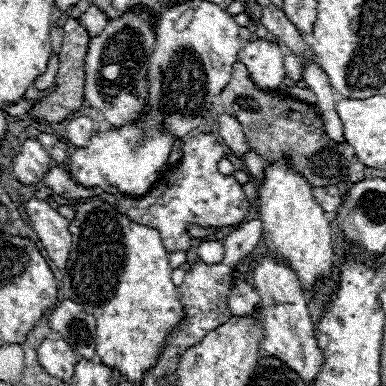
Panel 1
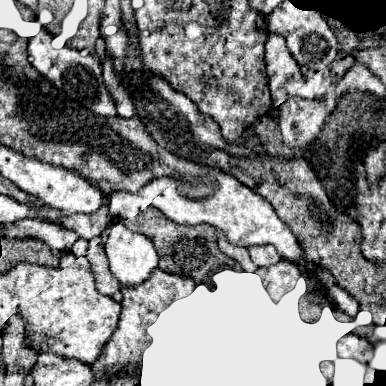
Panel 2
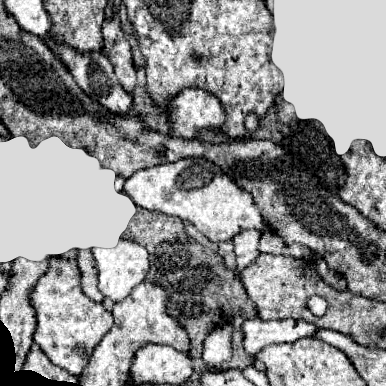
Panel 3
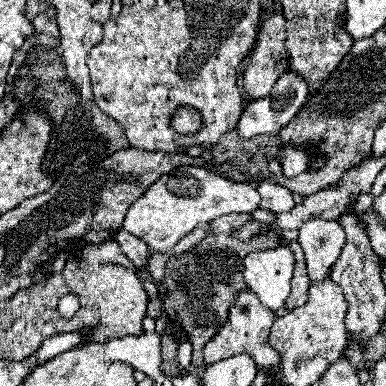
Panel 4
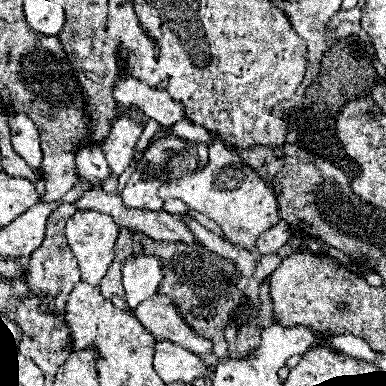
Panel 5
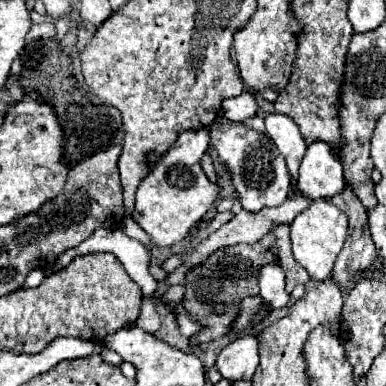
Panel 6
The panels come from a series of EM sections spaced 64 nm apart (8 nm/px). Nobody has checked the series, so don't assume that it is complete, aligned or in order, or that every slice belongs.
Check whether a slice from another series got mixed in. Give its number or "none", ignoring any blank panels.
1

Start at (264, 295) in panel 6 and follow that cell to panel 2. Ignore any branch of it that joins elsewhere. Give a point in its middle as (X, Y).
(133, 257)

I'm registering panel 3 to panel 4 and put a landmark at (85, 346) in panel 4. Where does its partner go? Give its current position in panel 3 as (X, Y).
(304, 344)

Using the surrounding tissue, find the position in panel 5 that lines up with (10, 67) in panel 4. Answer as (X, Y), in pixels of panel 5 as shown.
(382, 65)

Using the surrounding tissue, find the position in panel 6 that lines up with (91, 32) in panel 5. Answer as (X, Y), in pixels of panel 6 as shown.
(317, 29)

